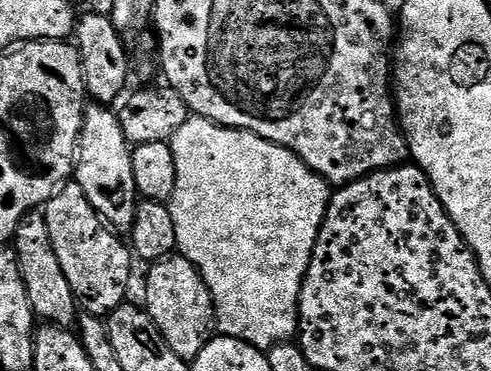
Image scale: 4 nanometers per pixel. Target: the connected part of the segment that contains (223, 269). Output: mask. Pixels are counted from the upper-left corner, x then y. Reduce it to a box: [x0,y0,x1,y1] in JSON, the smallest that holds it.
[167,116,331,351]

